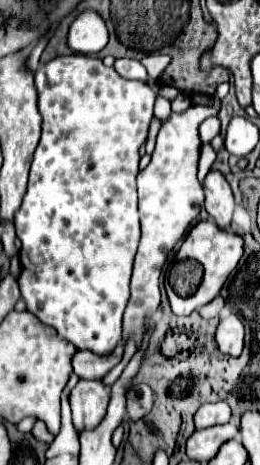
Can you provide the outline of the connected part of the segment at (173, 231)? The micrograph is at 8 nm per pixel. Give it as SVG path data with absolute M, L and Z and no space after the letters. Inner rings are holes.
M215 98L213 104L191 106L183 114L171 114L171 118L159 128L157 144L151 156L151 162L137 176L139 190L139 214L141 214L141 242L135 256L135 268L131 278L131 298L123 316L123 342L129 336L135 336L139 342L145 334L145 316L153 316L161 302L159 276L167 262L169 252L183 238L191 222L199 216L203 206L203 188L197 180L197 162L199 162L199 124L207 116L216 116L221 108L221 100Z

